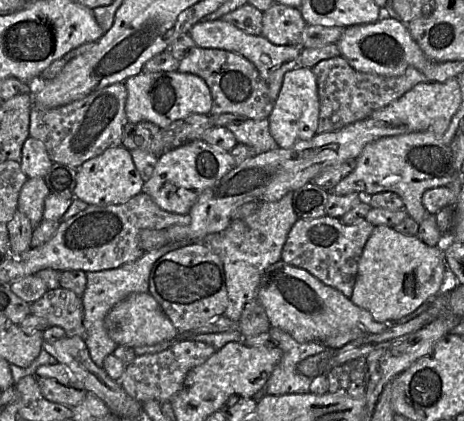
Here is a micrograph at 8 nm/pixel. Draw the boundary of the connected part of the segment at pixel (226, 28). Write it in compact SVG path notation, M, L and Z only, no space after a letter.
M222 19L201 20L193 25L189 32L197 46L216 48L242 55L251 61L269 87L270 97L275 101L281 90L286 72L300 65L300 47L293 45L275 45L262 35L251 35Z

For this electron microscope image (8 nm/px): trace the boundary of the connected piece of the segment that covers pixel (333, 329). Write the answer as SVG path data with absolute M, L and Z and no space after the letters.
M282 260L264 271L256 299L264 307L271 327L282 329L301 343L323 343L353 328L368 334L380 334L389 329L385 322L375 321L368 310L352 303L339 290L324 284L308 271Z

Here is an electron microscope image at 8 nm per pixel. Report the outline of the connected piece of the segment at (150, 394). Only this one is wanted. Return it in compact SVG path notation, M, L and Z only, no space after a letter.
M178 338L167 350L137 356L132 362L127 363L120 383L124 390L135 400L144 403L156 400L170 402L173 396L182 388L186 375L196 366L204 363L217 350L204 342L191 338Z

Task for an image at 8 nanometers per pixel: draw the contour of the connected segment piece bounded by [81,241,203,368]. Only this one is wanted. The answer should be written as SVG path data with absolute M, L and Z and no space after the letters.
M177 241L177 242L170 242L169 244L165 245L164 247L150 250L147 252L144 252L144 254L137 260L124 264L118 268L115 269L108 269L108 270L102 270L97 272L85 272L87 277L87 285L86 289L81 296L82 302L83 302L83 308L84 308L84 319L83 319L83 325L85 328L85 335L82 337L88 347L90 357L94 361L94 363L101 367L103 366L104 359L110 355L113 354L114 350L118 347L118 345L110 338L108 335L108 332L105 327L105 317L109 313L109 311L119 302L127 298L128 296L135 294L135 293L149 293L149 277L151 270L154 266L154 264L157 262L159 258L161 258L163 255L178 249L184 245L191 244L192 242L203 242L203 241Z

